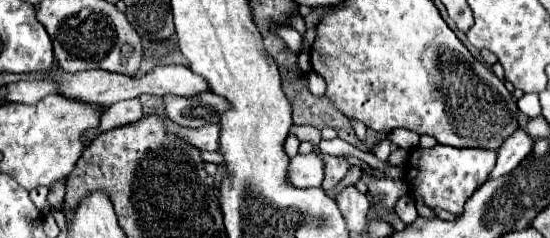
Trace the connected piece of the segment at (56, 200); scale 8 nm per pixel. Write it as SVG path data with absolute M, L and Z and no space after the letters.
M59 180L59 182L55 182L53 186L49 186L49 204L51 204L51 212L63 208L63 196L65 196L65 182Z

